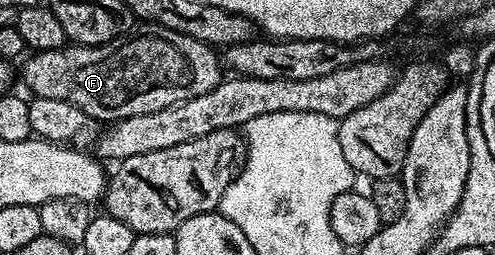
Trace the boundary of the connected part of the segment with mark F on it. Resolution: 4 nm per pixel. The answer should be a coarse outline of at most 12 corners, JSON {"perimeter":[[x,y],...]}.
{"perimeter":[[146,23],[22,62],[28,94],[99,123],[225,77],[212,46]]}

